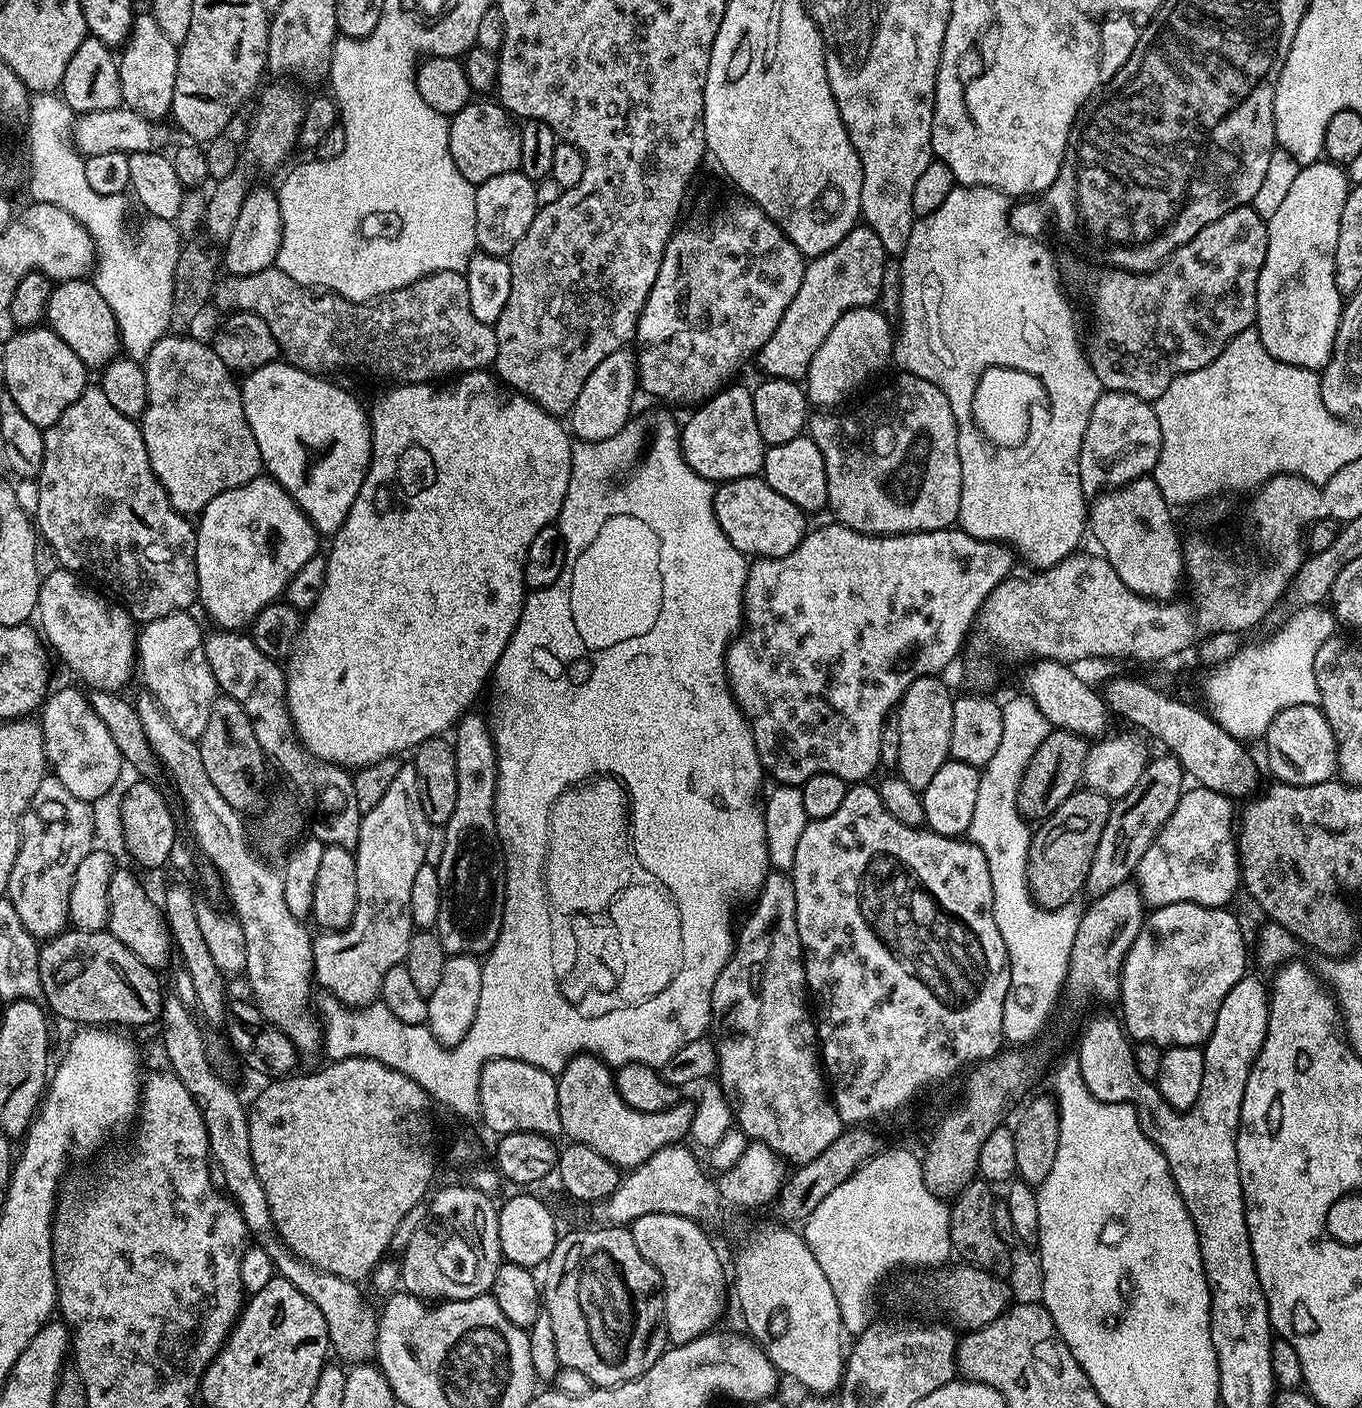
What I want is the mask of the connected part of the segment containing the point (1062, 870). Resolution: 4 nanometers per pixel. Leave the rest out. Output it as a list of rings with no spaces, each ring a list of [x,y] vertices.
[[[1077,790],[1033,831],[1028,855],[1028,888],[1036,903],[1044,908],[1057,908],[1069,904],[1085,891],[1094,852],[1111,808],[1107,796]]]

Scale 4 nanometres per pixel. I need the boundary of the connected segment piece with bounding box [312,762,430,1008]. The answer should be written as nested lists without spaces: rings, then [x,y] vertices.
[[[401,763],[398,775],[394,778],[394,783],[390,785],[390,790],[386,790],[385,796],[378,802],[378,806],[374,806],[374,810],[363,813],[360,817],[360,829],[358,830],[358,842],[354,849],[356,857],[356,869],[358,870],[358,906],[354,906],[354,918],[352,924],[340,929],[338,932],[321,931],[312,942],[312,975],[315,983],[324,987],[323,991],[331,996],[333,1000],[349,1007],[362,1008],[377,999],[382,990],[382,978],[386,978],[386,970],[390,970],[390,966],[398,966],[403,964],[404,956],[408,952],[410,946],[410,938],[414,931],[412,926],[412,915],[410,914],[410,889],[412,889],[414,878],[418,875],[418,870],[422,870],[426,858],[426,842],[428,841],[429,822],[426,814],[422,810],[422,802],[420,801],[420,791],[418,790],[418,774],[415,767],[411,763]]]

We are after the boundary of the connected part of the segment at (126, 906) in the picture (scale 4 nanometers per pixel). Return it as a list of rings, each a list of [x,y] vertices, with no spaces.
[[[124,866],[117,867],[110,878],[108,891],[108,927],[114,938],[128,947],[146,964],[155,970],[174,956],[174,941],[161,905],[144,893],[144,884]]]

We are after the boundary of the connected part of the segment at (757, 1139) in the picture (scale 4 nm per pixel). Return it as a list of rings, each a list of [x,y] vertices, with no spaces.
[[[780,870],[769,871],[754,903],[756,905],[753,906],[752,913],[749,914],[748,921],[744,924],[744,929],[741,932],[739,929],[738,935],[735,937],[732,957],[729,958],[728,965],[724,967],[722,974],[718,974],[718,982],[714,982],[710,1036],[716,1045],[716,1072],[718,1073],[720,1089],[724,1091],[724,1096],[732,1105],[735,1123],[744,1131],[744,1135],[748,1137],[749,1141],[770,1146],[770,1150],[775,1152],[777,1156],[788,1162],[793,1160],[793,1165],[799,1166],[818,1158],[818,1154],[822,1154],[822,1150],[826,1150],[832,1142],[839,1138],[840,1133],[845,1131],[846,1125],[840,1120],[840,1115],[830,1095],[829,1085],[826,1083],[826,1073],[822,1067],[814,1016],[810,1011],[810,993],[804,983],[804,948],[798,938],[796,899],[794,898],[791,875]]]

